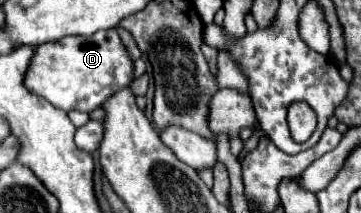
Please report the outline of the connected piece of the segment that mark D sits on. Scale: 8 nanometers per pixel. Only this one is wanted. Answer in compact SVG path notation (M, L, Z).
M117 29L113 31L97 31L89 37L83 35L71 35L53 43L43 43L41 47L37 47L37 53L31 61L31 67L27 71L25 77L25 85L31 93L37 93L41 97L45 97L51 105L63 109L63 111L85 111L91 113L99 107L103 107L103 103L113 97L113 93L121 91L121 89L129 89L131 83L135 81L135 65L131 59L131 53L127 51L127 47L123 45L123 41L117 35Z

